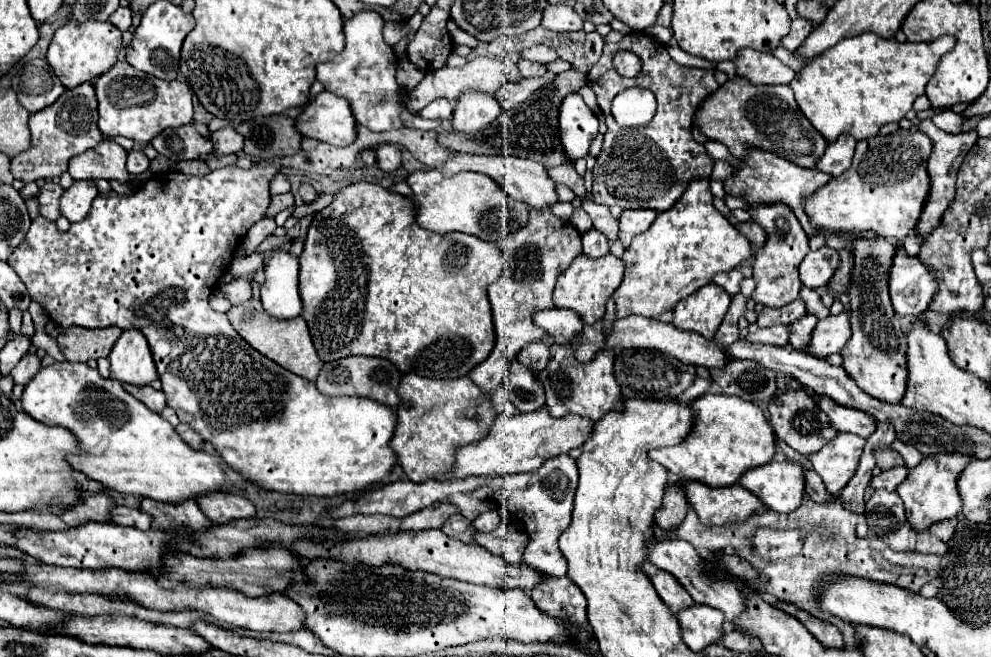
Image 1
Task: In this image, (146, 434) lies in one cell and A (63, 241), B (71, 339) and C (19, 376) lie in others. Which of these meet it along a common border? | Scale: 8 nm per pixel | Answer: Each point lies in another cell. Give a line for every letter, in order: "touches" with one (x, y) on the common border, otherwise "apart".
A: touches (217, 456)
B: touches (75, 361)
C: touches (33, 377)

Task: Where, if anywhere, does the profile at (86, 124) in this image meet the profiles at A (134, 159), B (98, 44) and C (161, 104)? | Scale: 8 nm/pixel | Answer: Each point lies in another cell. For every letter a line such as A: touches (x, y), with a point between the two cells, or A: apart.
A: apart
B: touches (79, 84)
C: touches (97, 110)

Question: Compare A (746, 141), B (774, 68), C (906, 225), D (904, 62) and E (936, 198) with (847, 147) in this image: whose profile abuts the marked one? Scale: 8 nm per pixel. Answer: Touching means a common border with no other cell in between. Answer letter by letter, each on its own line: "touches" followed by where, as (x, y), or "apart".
A: touches (822, 154)
B: apart
C: touches (850, 164)
D: touches (842, 134)
E: apart

